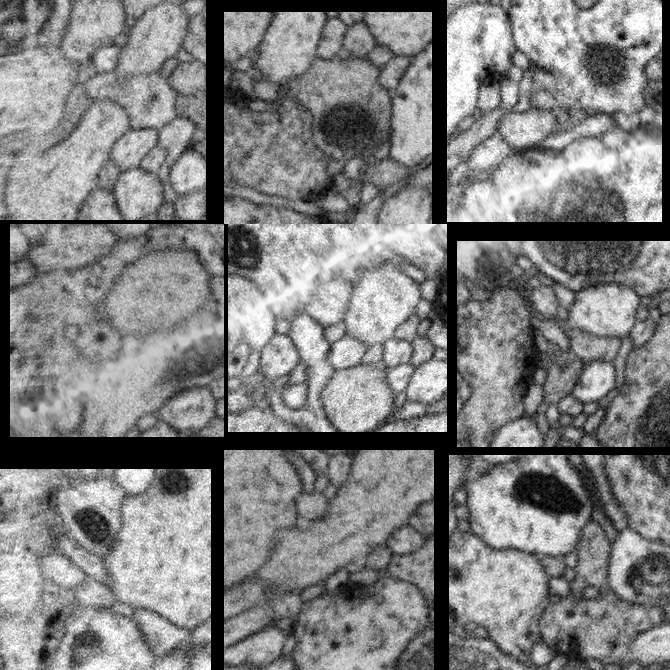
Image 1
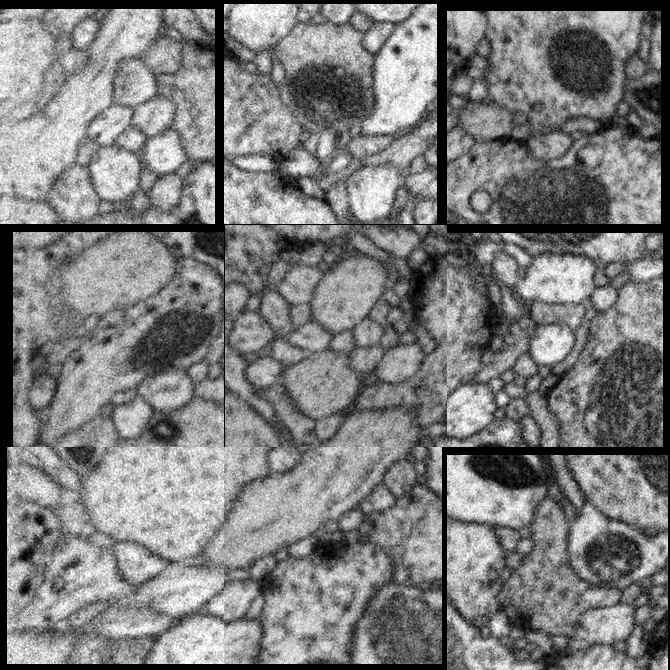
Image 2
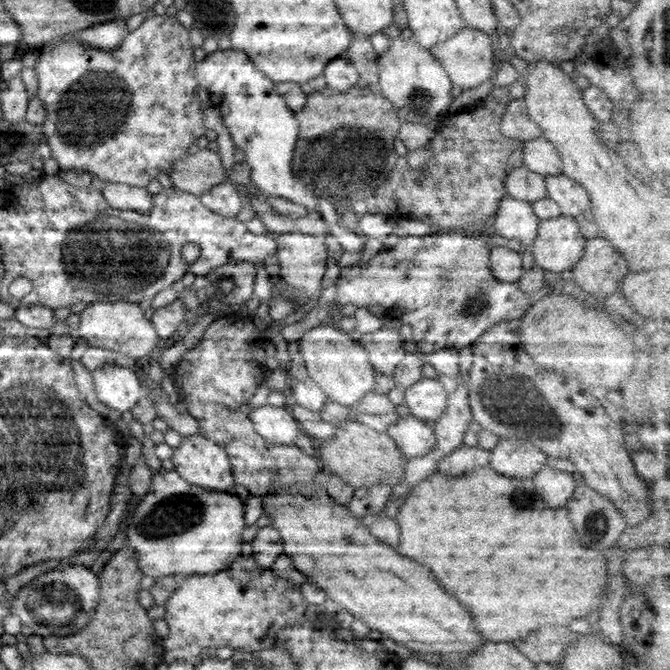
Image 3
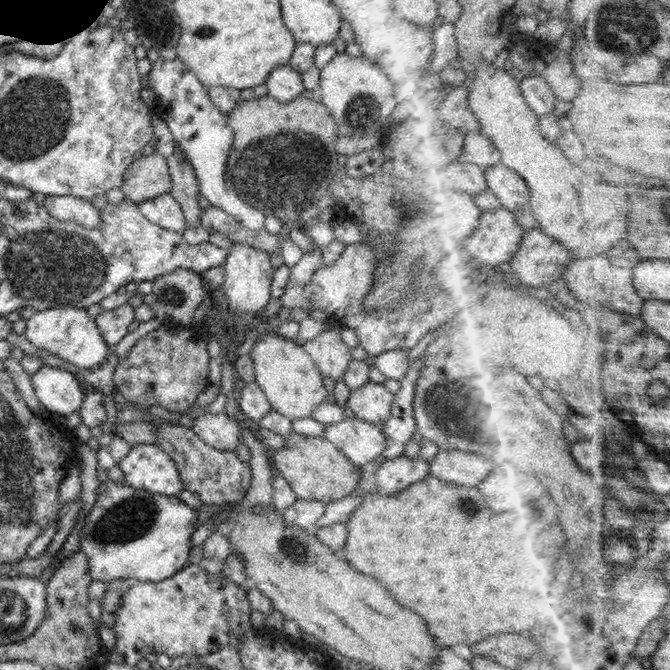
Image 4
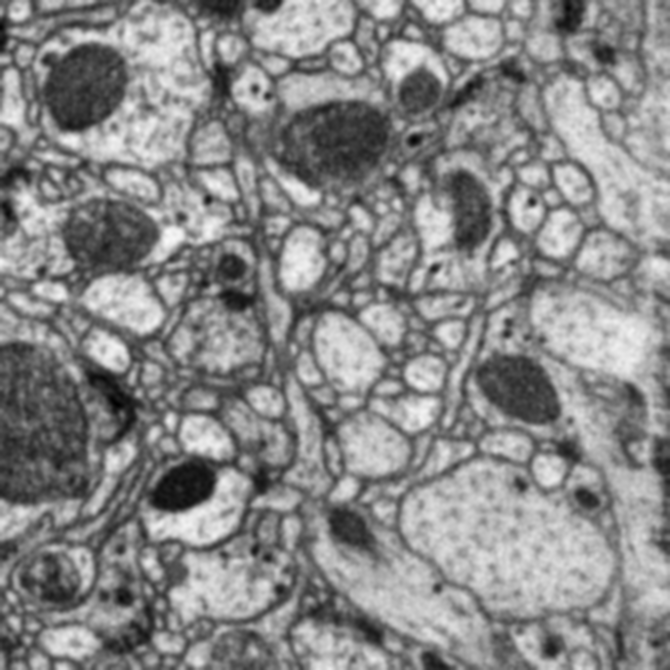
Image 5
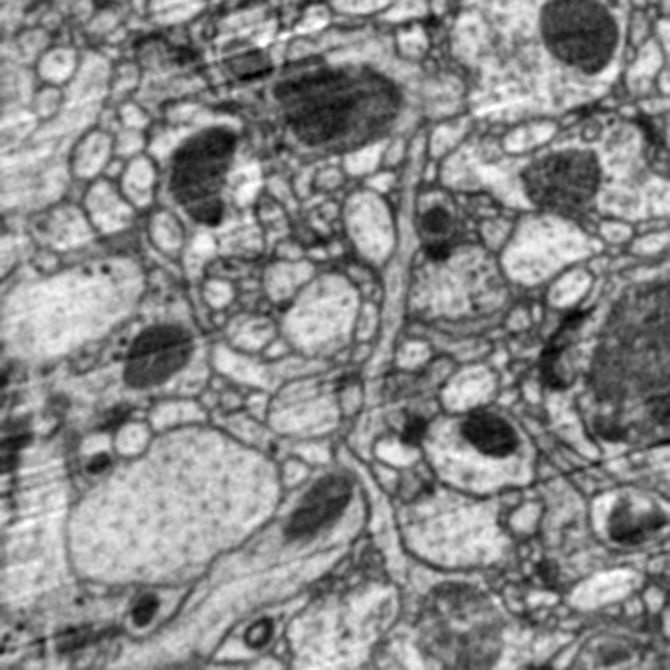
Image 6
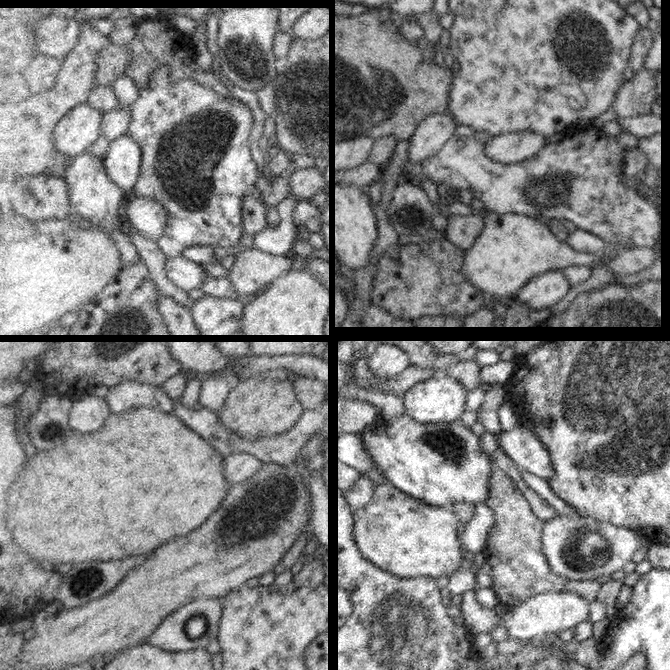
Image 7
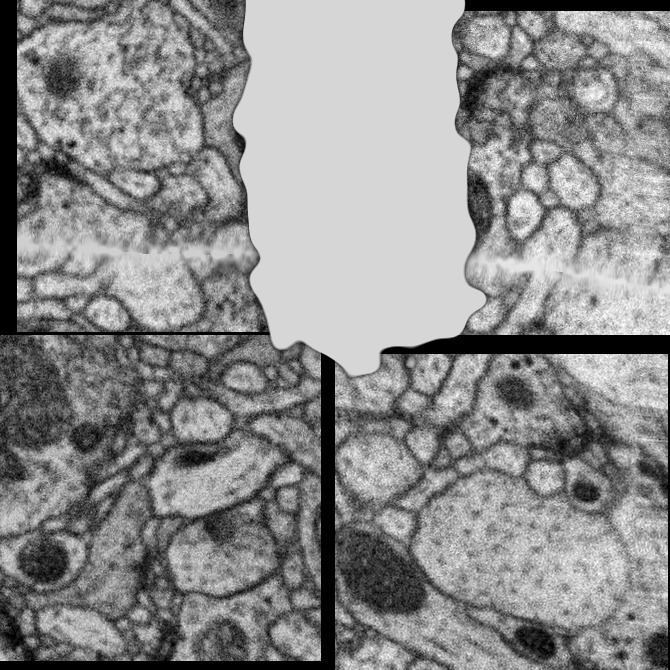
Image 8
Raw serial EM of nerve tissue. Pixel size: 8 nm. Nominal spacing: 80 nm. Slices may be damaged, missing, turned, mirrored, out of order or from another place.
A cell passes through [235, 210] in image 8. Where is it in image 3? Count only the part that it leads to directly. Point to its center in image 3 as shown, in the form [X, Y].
[223, 199]

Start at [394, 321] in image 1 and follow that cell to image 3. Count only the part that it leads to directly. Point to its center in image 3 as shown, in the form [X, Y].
[339, 364]

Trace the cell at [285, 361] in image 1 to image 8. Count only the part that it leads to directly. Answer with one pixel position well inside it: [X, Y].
[427, 367]

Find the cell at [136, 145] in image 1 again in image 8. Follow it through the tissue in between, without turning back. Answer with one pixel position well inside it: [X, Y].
[578, 188]

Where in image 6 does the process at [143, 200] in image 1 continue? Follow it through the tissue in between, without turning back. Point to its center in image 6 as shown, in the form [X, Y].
[111, 216]

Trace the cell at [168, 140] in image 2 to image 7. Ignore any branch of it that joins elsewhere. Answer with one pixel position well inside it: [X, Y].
[121, 159]

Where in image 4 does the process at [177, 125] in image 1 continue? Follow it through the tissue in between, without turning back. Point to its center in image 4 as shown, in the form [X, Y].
[461, 176]

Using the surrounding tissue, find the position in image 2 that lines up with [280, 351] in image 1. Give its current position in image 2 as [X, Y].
[254, 329]

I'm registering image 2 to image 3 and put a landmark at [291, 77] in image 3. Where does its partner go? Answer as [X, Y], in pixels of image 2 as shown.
[384, 16]

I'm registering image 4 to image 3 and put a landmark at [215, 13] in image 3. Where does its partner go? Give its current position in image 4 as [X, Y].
[154, 20]

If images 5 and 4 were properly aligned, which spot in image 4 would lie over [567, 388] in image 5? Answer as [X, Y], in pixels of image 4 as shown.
[509, 395]

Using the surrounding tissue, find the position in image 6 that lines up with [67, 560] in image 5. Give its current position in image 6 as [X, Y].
[622, 502]

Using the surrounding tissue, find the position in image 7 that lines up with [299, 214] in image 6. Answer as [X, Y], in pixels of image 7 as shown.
[284, 210]

